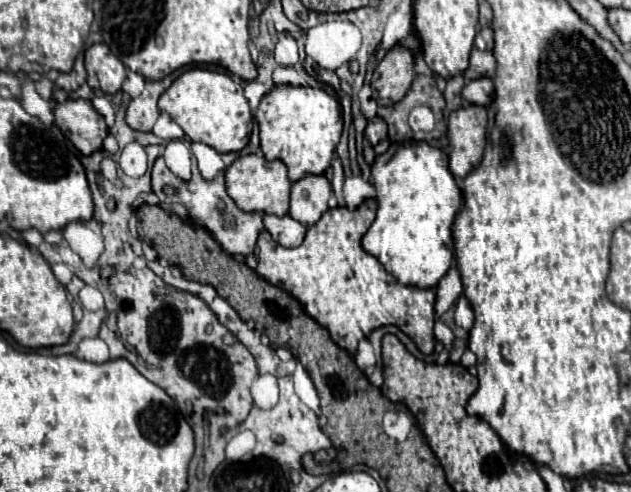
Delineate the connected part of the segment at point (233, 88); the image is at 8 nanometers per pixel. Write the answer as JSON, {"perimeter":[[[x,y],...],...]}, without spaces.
{"perimeter":[[[193,68],[183,72],[171,86],[165,90],[159,98],[159,110],[175,118],[175,122],[183,128],[187,138],[191,142],[203,142],[217,152],[241,152],[251,138],[253,132],[253,114],[249,108],[247,98],[243,96],[243,86],[235,82],[229,74],[217,72],[217,70],[205,70],[205,68]]]}

